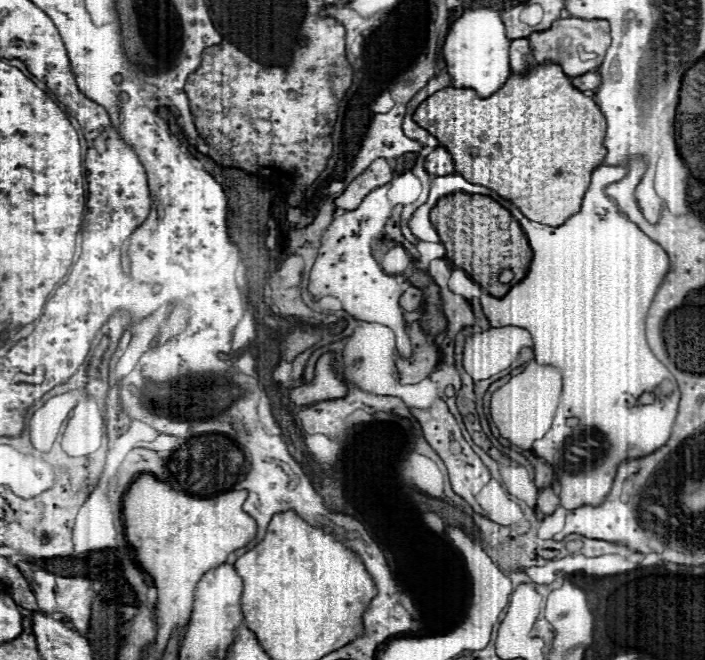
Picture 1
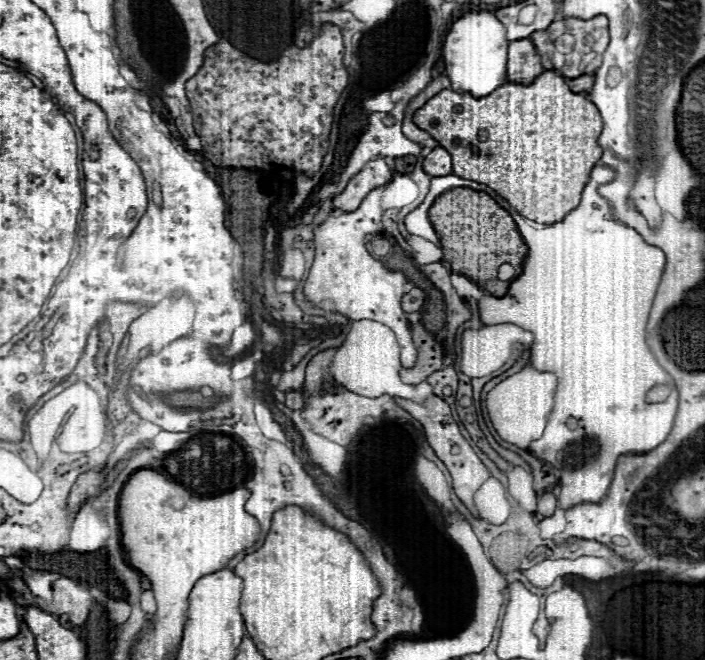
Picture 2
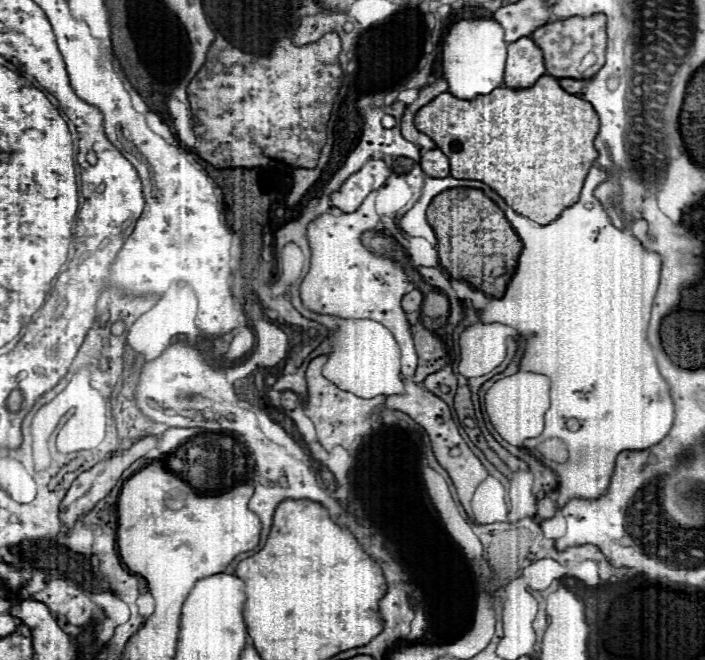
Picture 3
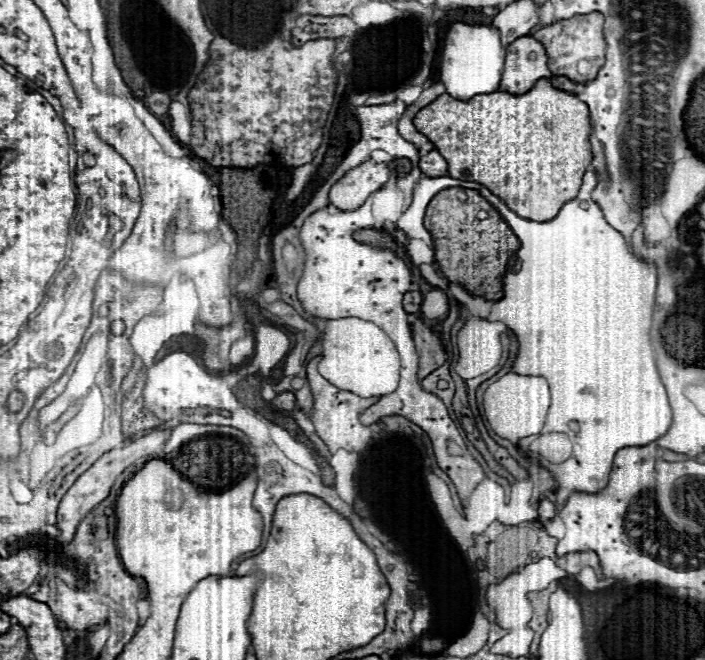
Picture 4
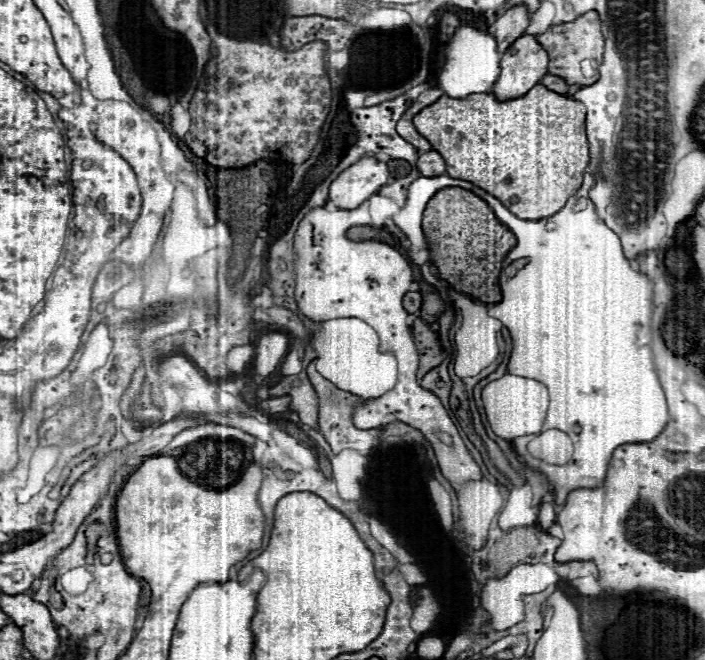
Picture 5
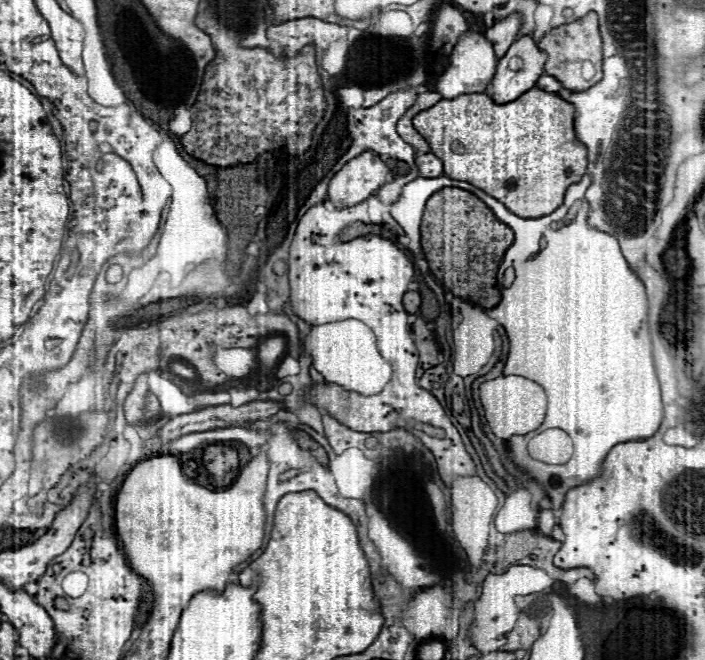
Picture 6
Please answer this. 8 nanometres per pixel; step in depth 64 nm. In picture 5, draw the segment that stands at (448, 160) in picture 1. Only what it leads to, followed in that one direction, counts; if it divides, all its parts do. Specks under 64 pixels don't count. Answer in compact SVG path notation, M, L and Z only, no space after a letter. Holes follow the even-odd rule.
M430 150L418 158L418 170L422 176L442 176L446 172L446 162L438 152Z

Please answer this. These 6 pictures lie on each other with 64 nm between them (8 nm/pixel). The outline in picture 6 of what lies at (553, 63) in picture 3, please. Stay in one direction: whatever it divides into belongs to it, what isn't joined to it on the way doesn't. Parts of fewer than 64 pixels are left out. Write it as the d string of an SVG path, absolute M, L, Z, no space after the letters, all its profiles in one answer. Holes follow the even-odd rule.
M590 12L584 18L578 18L576 22L562 24L558 28L552 28L540 42L538 48L548 54L548 62L544 66L544 74L554 76L558 82L562 82L564 88L572 92L582 92L600 82L602 78L602 38L598 30L598 16L596 12Z

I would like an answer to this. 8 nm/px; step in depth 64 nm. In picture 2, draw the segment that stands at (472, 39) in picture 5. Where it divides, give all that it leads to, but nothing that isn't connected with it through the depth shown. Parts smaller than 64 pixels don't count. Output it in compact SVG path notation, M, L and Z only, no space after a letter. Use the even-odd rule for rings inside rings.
M468 12L460 20L456 20L446 34L442 48L446 74L452 82L452 90L470 92L474 98L482 98L506 84L508 44L510 42L506 40L506 28L502 28L502 22L494 16L494 12Z

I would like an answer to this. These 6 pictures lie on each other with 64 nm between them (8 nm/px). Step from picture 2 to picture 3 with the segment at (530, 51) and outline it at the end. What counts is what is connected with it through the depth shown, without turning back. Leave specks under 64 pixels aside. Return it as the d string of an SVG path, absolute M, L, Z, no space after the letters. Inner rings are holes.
M522 38L516 40L514 44L508 44L504 86L530 88L544 74L546 68L544 68L542 52L530 38Z

